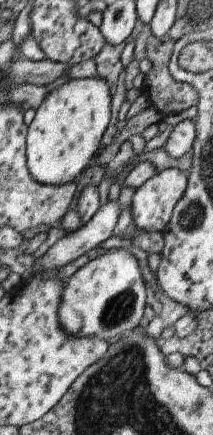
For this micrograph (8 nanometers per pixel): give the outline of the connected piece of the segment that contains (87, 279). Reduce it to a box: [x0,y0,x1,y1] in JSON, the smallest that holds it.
[57,244,148,341]

